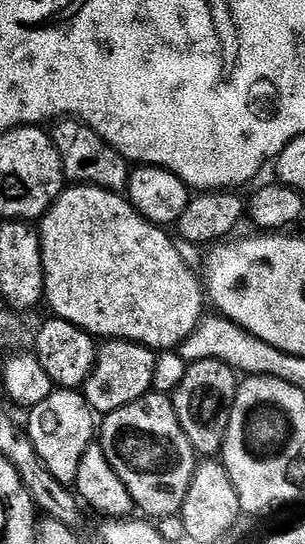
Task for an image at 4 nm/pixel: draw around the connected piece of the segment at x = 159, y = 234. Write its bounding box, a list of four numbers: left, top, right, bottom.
[38,184,206,350]

